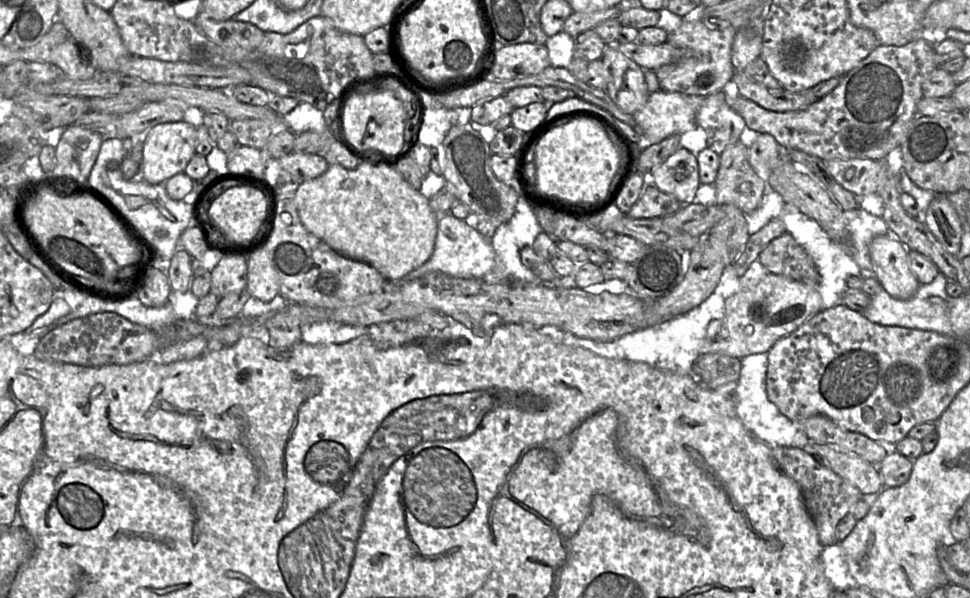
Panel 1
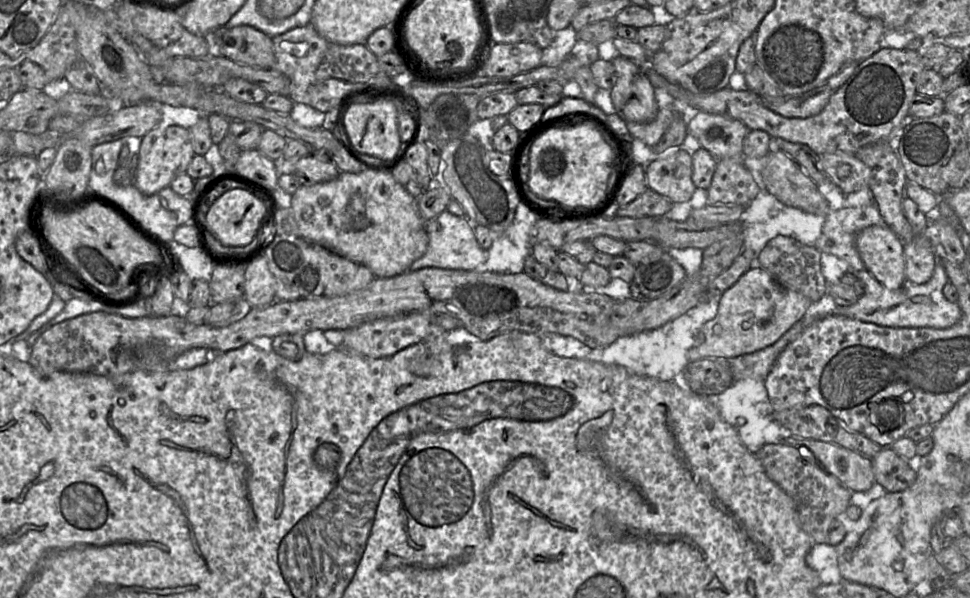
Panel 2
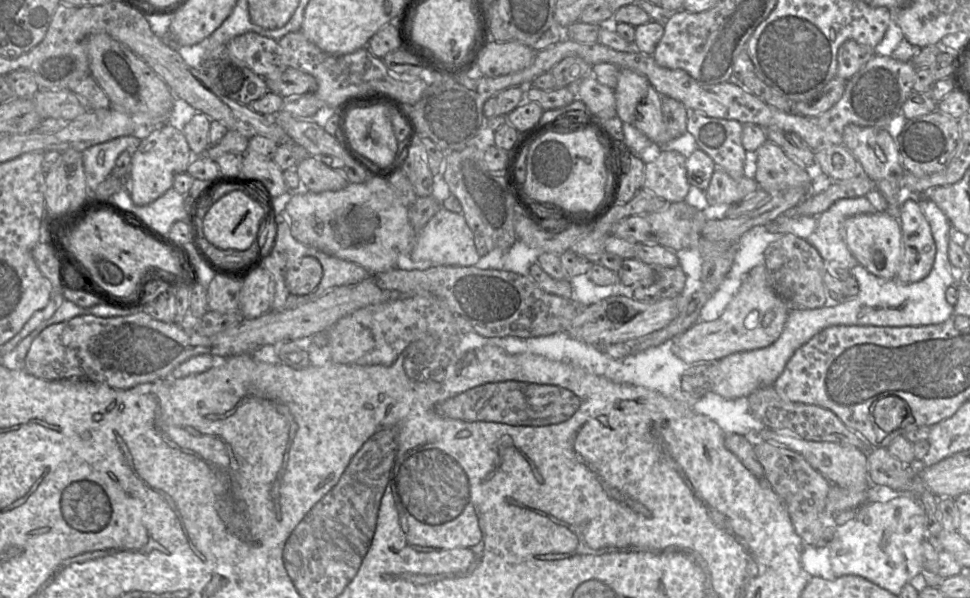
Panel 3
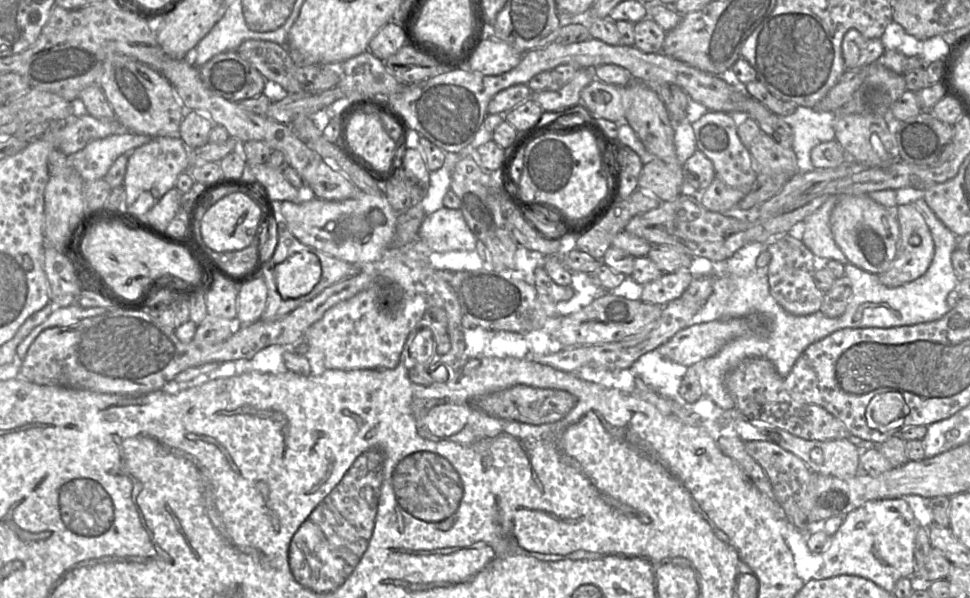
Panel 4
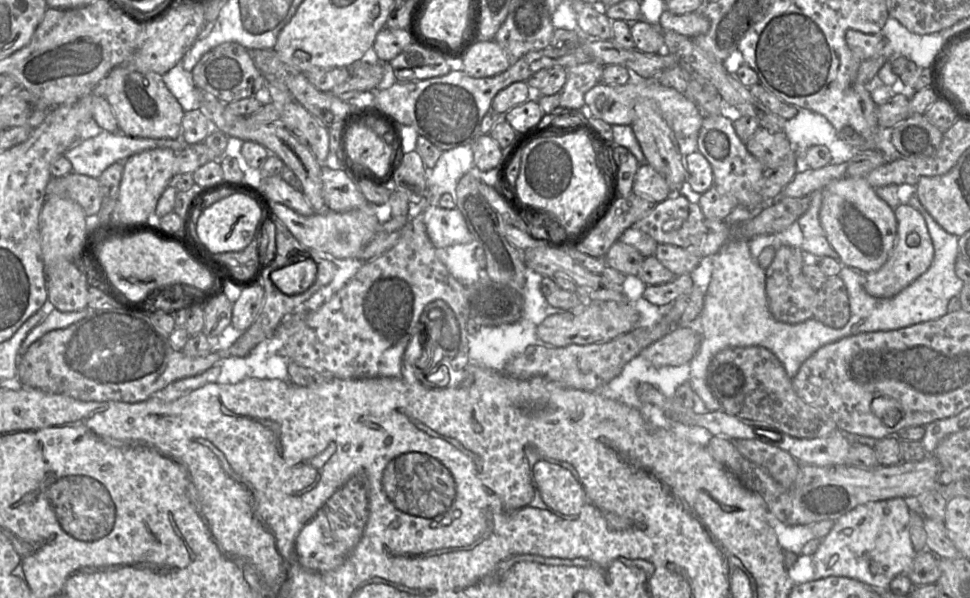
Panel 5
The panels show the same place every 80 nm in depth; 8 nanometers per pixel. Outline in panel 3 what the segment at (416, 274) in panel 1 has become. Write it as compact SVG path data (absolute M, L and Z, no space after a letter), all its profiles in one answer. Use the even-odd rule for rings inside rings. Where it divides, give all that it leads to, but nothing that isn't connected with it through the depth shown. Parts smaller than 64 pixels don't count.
M442 207L417 233L410 255L412 261L432 261L442 266L475 266L480 260L474 243L474 233L464 216Z

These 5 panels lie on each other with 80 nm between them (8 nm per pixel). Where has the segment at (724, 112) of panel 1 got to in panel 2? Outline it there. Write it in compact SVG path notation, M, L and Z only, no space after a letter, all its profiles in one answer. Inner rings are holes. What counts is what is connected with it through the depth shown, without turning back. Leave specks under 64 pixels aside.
M692 111L687 118L690 133L717 160L743 156L743 141L748 128L734 118L703 111Z

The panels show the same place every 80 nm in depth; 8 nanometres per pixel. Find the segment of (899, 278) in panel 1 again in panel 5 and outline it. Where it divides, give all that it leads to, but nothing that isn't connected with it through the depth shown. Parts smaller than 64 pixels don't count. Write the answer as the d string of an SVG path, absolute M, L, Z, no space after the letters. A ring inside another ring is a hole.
M854 176L834 180L822 189L822 204L819 219L828 242L839 254L843 266L862 273L880 269L889 258L897 240L897 220L894 209L882 200L865 176Z

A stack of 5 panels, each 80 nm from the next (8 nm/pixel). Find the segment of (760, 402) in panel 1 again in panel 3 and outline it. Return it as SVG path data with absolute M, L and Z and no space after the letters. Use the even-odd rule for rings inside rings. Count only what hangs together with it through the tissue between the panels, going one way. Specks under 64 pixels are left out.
M708 392L698 400L688 403L693 411L717 423L725 435L743 435L753 445L756 444L757 433L766 428L751 413L746 396L726 399L714 392Z

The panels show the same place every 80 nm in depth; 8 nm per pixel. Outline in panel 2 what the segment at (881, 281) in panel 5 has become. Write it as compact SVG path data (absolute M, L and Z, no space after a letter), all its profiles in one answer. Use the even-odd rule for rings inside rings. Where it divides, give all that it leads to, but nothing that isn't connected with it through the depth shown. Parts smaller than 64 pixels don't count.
M909 197L902 201L903 212L910 223L914 238L904 244L905 276L908 284L928 282L937 264L929 232L929 220Z

